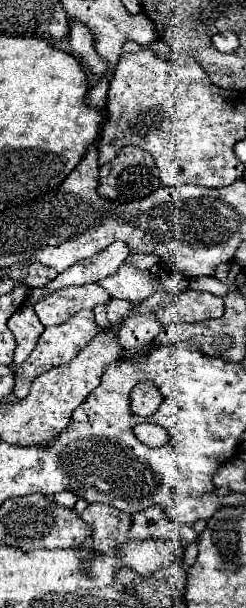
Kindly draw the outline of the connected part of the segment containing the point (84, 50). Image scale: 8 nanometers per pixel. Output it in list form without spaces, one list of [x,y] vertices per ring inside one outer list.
[[[72,19],[68,39],[70,39],[72,49],[74,49],[74,51],[80,55],[80,59],[84,61],[84,65],[90,67],[90,73],[94,73],[94,75],[104,75],[104,73],[108,71],[108,63],[104,63],[104,59],[102,59],[100,55],[96,55],[92,31],[88,31],[88,27],[84,27],[78,19]]]

